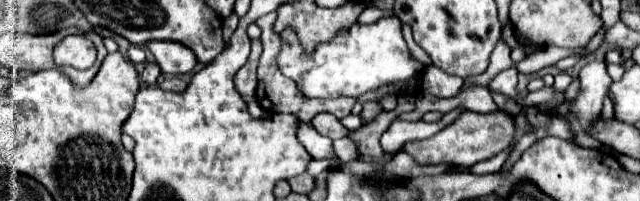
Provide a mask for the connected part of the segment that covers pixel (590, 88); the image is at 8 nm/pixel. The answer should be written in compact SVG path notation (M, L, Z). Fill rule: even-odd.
M590 61L580 69L580 95L570 105L560 105L556 111L570 119L572 131L576 133L576 143L582 147L598 149L600 143L592 139L586 131L590 123L602 111L602 101L608 95L608 85L612 83L604 61Z

